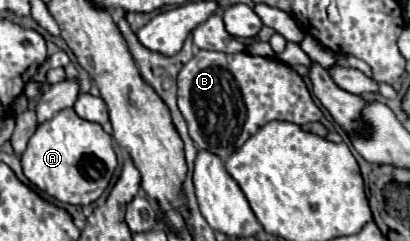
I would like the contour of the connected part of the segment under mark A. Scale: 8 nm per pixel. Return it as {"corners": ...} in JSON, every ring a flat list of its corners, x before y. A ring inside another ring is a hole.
{"corners":[[65,109,37,127,21,157,21,165,25,177,57,201,91,205,107,189,117,169,117,157,111,147,111,135,105,133,99,123,83,121,73,109]]}

